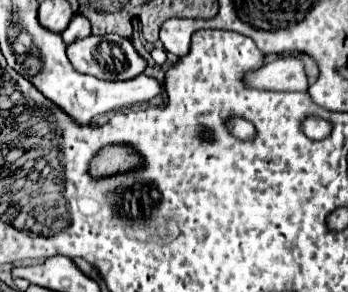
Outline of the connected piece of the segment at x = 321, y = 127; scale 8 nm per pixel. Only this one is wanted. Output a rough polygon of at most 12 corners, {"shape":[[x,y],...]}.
{"shape":[[306,119],[304,133],[310,139],[324,139],[330,133],[330,123]]}

